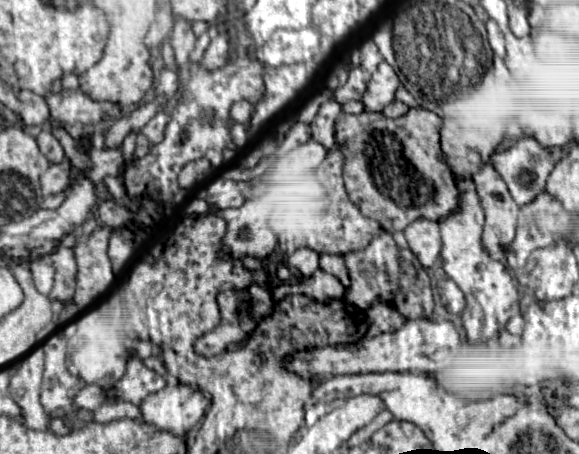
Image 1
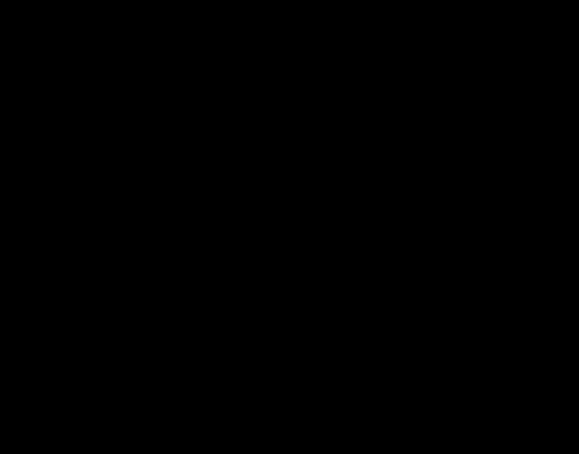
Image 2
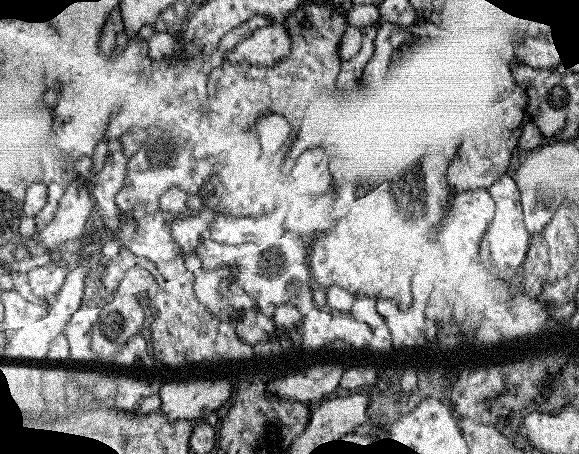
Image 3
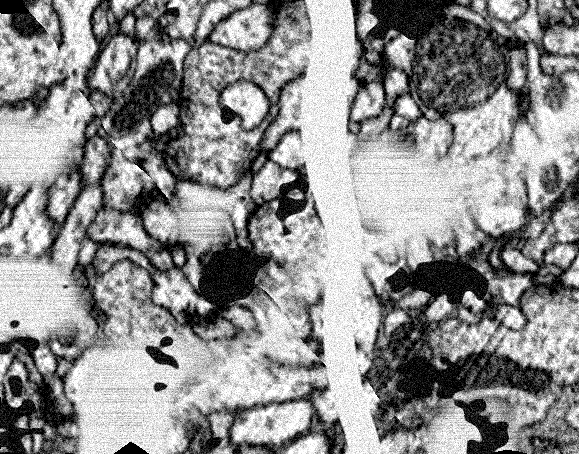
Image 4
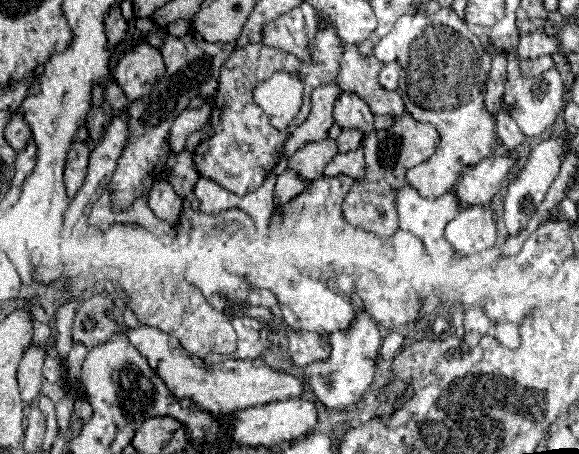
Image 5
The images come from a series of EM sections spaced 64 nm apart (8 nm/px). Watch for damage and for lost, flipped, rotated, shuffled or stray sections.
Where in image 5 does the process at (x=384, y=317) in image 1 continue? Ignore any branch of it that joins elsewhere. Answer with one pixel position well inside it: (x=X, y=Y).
(x=392, y=345)

